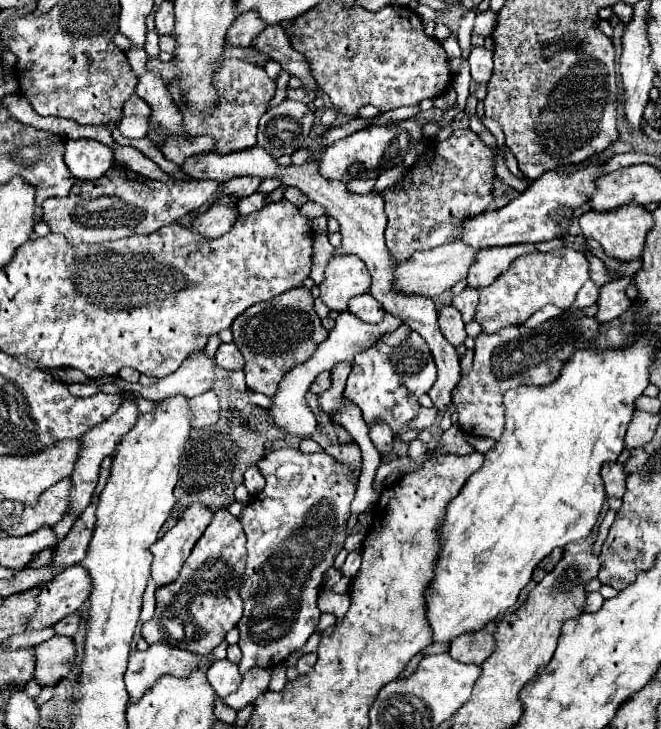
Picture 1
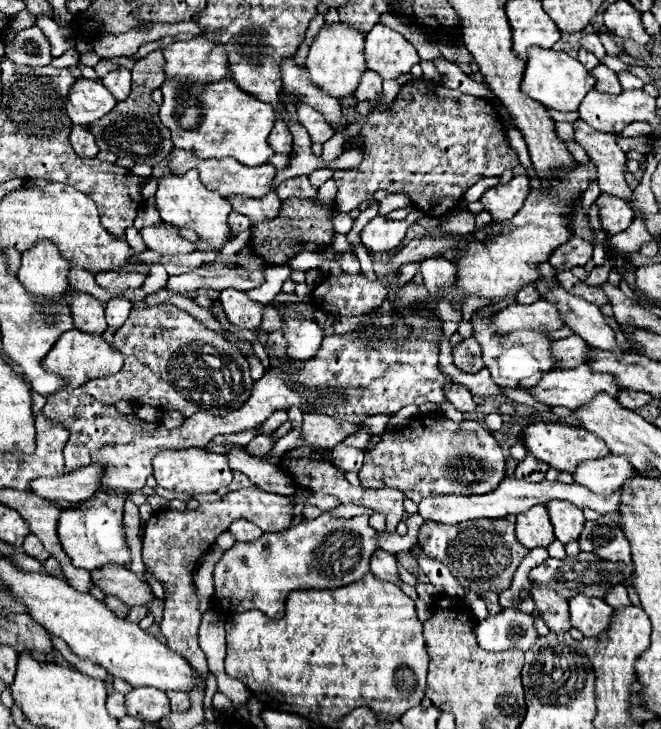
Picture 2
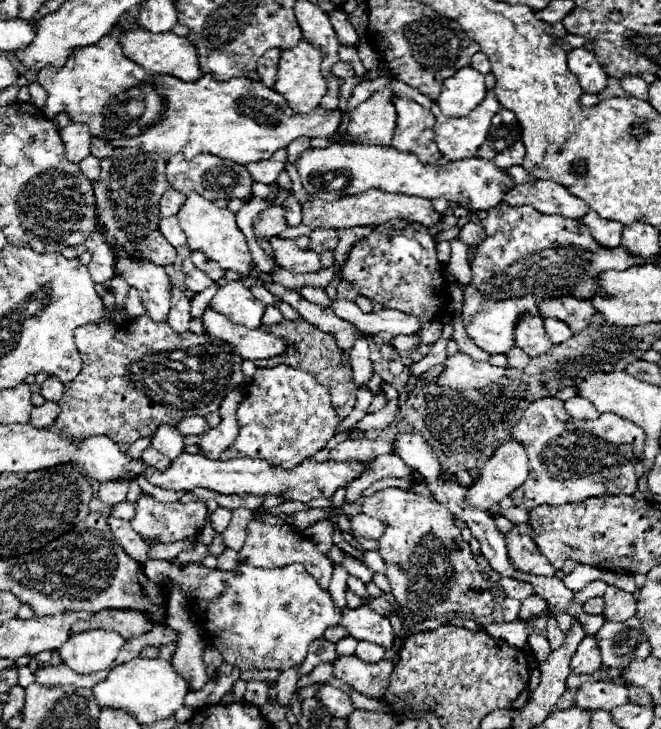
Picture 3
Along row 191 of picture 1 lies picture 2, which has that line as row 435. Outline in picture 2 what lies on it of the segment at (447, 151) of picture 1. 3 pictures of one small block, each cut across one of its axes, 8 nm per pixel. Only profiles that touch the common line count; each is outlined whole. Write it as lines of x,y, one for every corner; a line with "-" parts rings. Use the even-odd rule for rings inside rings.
414,416
408,426
382,436
374,450
366,452
358,478
364,488
398,488
412,502
428,496
456,492
472,496
492,492
506,476
504,454
498,440
478,422
452,422
444,416

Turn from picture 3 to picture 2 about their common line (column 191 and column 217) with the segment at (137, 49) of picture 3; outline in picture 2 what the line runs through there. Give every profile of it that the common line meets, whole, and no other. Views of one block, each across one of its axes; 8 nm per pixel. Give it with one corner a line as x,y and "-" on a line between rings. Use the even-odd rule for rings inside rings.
204,36
174,42
164,48
164,72
172,80
186,82
218,82
228,72
228,58
222,44

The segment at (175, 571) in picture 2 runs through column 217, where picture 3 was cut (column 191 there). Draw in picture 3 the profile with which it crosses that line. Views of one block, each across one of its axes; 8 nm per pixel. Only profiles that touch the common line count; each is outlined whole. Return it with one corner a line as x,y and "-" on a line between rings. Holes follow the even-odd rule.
140,496
136,502
136,516
130,520
132,528
140,534
146,536
146,540
154,540
156,544
170,544
170,542
178,542
190,536
196,536
204,524
206,524
206,504
202,500
190,502
190,504
182,504
182,502
156,502
150,496

